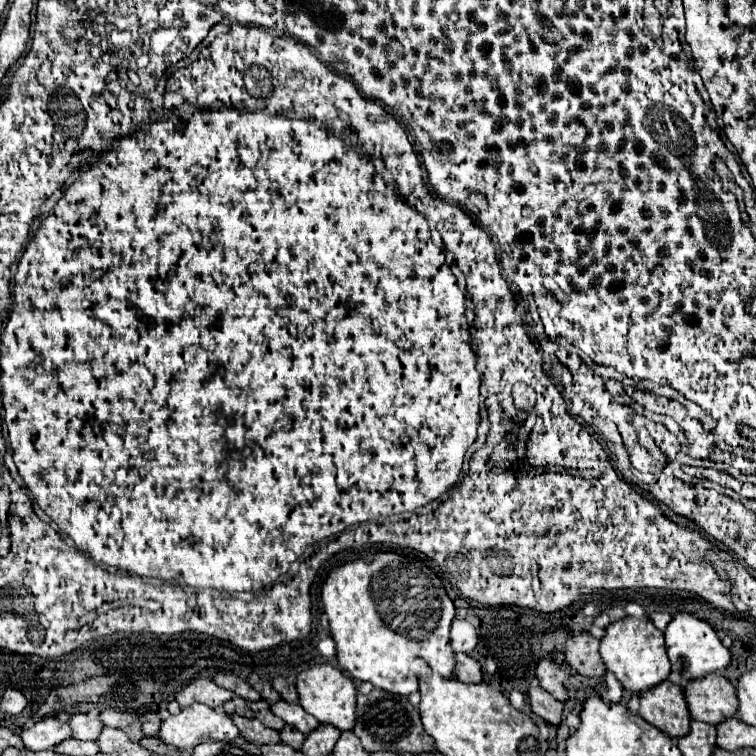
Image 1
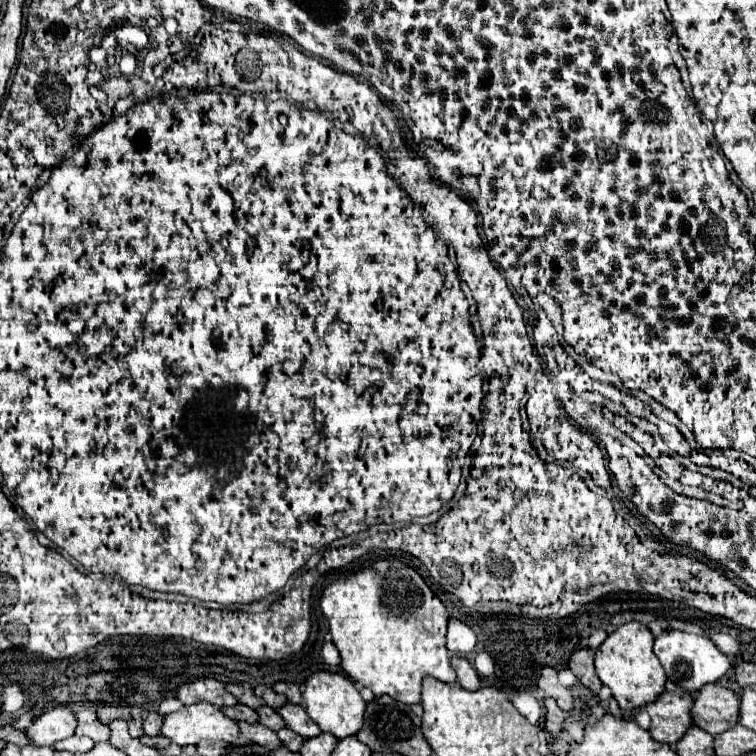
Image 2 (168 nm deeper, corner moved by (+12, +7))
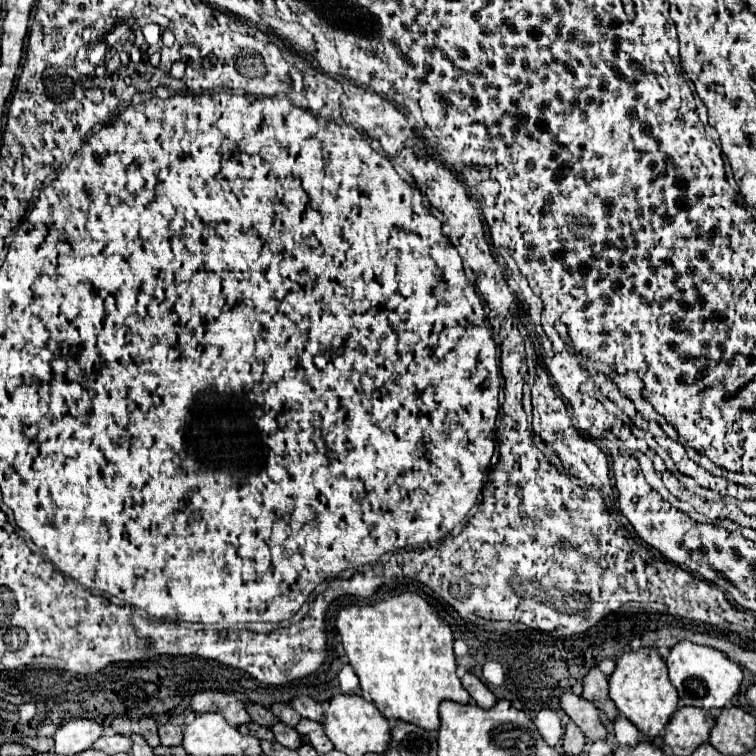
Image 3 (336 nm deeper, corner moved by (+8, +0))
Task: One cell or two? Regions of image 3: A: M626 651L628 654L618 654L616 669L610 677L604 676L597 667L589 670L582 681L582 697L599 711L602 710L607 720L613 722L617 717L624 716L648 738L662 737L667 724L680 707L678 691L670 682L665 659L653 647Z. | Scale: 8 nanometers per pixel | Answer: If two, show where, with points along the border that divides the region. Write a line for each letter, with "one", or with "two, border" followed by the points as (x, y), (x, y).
A: two, border (608, 677), (608, 695), (619, 715)

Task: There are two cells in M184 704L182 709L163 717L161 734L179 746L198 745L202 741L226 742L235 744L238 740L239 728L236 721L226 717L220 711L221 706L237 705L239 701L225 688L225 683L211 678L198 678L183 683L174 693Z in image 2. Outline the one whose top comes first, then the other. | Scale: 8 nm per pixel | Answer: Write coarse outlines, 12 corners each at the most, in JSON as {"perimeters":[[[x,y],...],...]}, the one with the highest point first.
{"perimeters":[[[211,678],[183,683],[174,693],[184,705],[217,707],[239,701],[225,683]],[[208,702],[163,717],[161,734],[179,746],[235,744],[239,728]]]}

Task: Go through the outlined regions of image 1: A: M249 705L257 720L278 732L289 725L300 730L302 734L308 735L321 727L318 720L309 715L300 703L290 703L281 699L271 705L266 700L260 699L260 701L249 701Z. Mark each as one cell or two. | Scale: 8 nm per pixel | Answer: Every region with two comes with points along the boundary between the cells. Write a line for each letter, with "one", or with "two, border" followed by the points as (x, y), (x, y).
A: two, border (271, 705), (271, 710), (287, 724)

